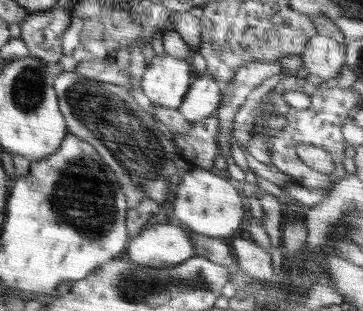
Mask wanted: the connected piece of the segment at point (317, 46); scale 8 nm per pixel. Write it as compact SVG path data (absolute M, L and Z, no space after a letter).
M314 36L301 54L303 68L308 75L320 77L323 81L331 80L345 66L346 50L346 44L339 44L326 36Z

